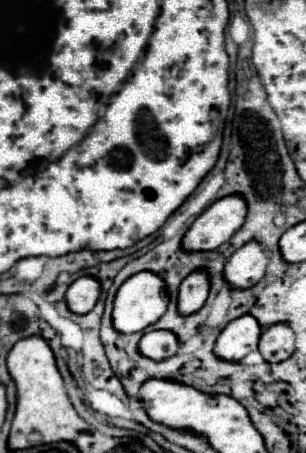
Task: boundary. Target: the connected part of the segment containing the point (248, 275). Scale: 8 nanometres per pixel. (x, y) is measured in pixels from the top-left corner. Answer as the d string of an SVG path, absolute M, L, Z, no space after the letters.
M247 242L243 248L229 256L223 268L223 278L229 286L237 290L247 290L263 278L267 262L269 258L265 250L257 242Z

